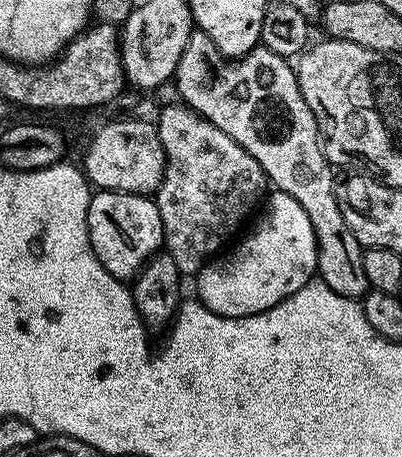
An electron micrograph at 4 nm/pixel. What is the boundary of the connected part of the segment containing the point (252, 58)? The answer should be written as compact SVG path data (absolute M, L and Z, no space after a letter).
M194 29L172 83L178 86L178 95L182 98L179 100L185 106L252 153L269 186L288 193L288 197L295 199L304 213L308 213L312 233L316 233L317 278L322 279L328 289L340 293L340 297L361 300L371 290L364 273L364 248L356 241L356 233L348 229L344 213L340 213L334 192L336 171L324 157L318 122L300 93L291 60L259 45L241 59L224 61L216 45L212 45L212 37Z

